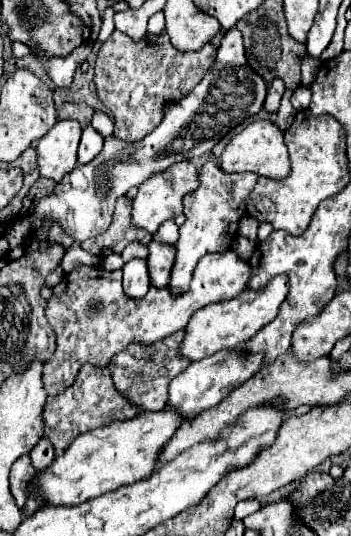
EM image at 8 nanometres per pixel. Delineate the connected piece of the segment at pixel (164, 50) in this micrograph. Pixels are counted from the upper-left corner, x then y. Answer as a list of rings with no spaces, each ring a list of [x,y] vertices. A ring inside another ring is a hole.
[[[116,30],[102,44],[94,66],[96,92],[104,106],[112,112],[114,136],[134,142],[150,134],[158,122],[162,122],[166,106],[184,98],[214,64],[214,58],[216,46],[212,42],[196,52],[182,52],[172,46],[166,30],[160,34],[160,42],[156,42],[154,34],[134,40]]]

